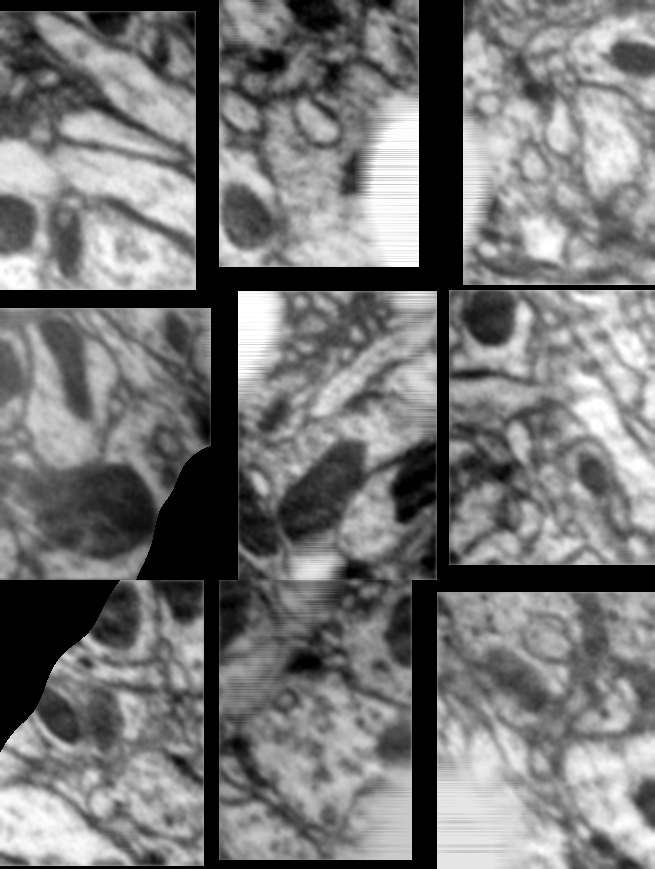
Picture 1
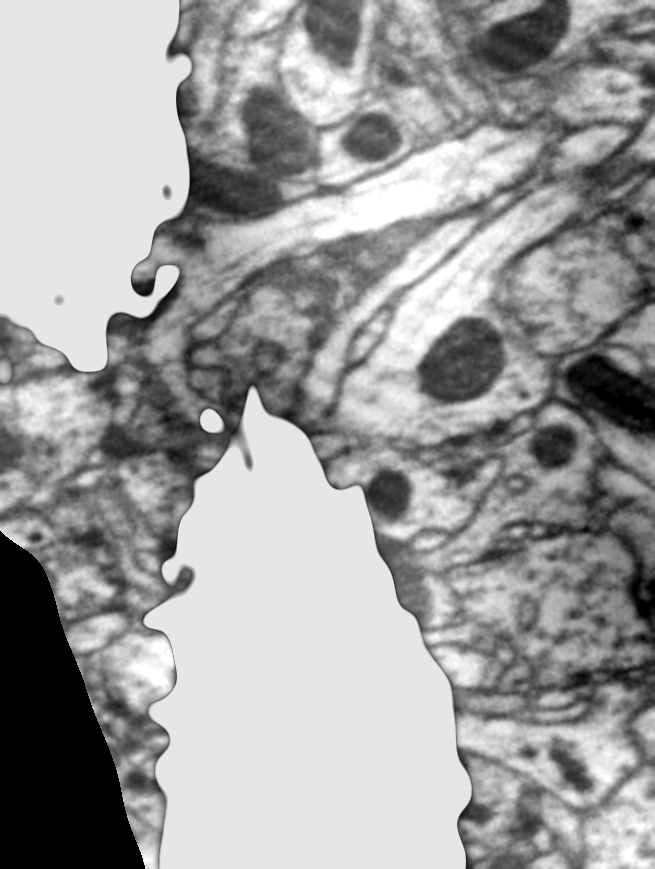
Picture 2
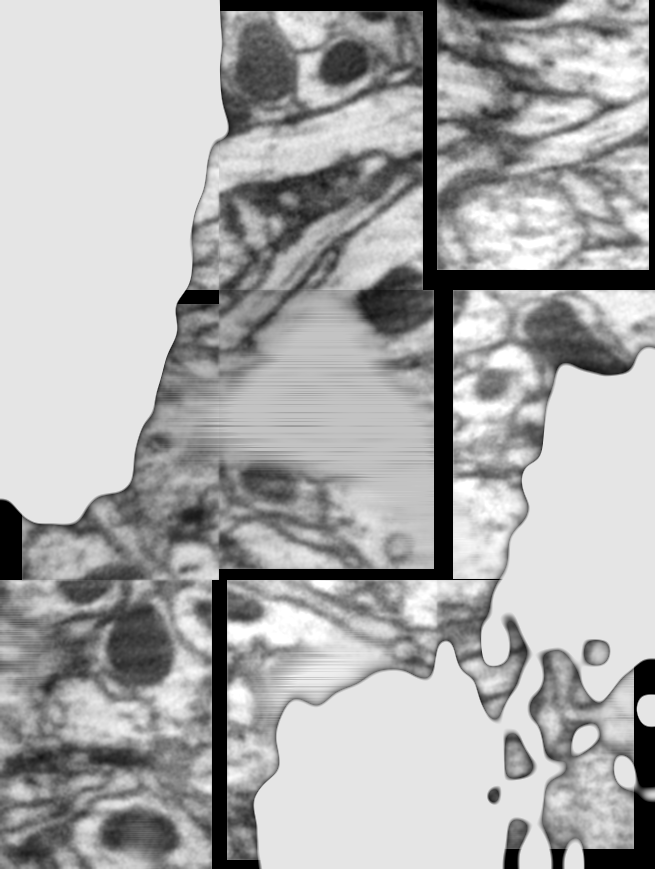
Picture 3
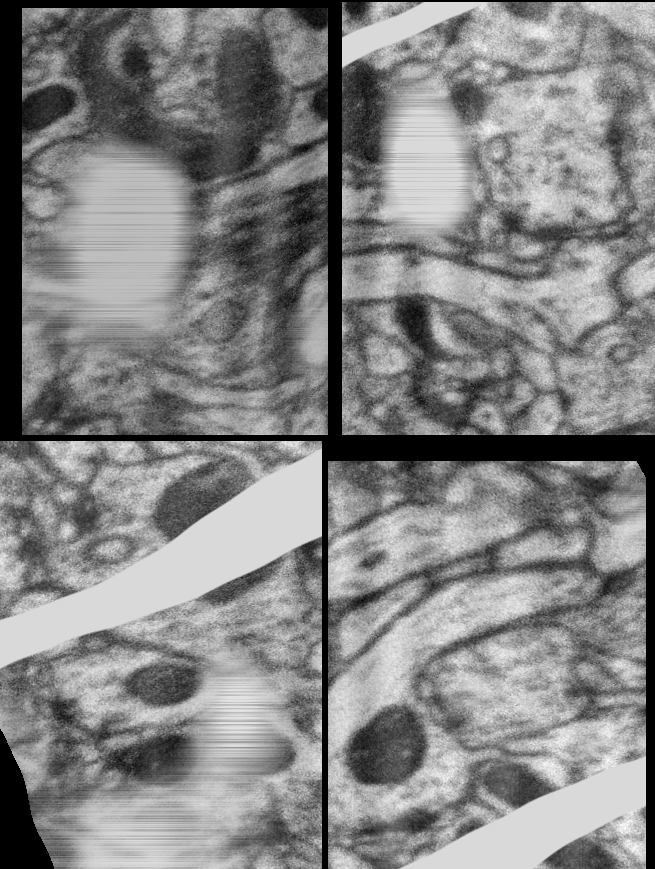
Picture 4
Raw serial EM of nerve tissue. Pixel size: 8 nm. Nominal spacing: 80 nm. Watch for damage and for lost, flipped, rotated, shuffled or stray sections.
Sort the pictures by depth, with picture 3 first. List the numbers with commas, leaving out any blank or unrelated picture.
3, 2, 4, 1

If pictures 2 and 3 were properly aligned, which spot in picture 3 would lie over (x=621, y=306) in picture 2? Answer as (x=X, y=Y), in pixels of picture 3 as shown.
(x=568, y=249)

